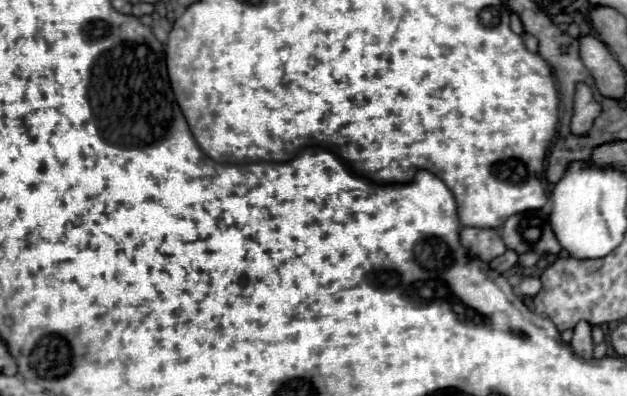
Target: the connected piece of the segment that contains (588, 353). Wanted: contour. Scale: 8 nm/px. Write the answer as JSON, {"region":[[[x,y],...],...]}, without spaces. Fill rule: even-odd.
{"region":[[[580,321],[580,325],[576,325],[574,329],[574,337],[570,341],[572,349],[584,357],[584,359],[592,359],[592,351],[594,351],[594,341],[592,341],[592,325],[588,325],[586,321]]]}

